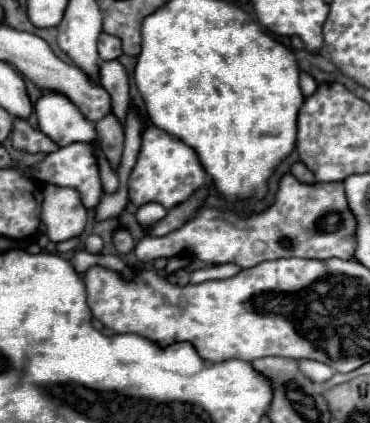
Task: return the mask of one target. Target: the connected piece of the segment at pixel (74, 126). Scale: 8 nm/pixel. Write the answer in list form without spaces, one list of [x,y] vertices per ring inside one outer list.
[[[42,93],[40,99],[34,103],[34,111],[40,131],[46,133],[60,147],[74,141],[98,141],[94,123],[86,121],[86,117],[78,113],[78,107],[72,101],[66,101],[66,97],[58,97],[58,93]]]

